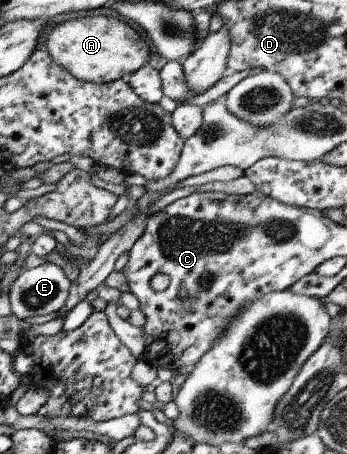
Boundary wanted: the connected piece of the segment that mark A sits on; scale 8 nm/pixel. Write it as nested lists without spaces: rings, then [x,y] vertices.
[[[78,16],[54,26],[46,38],[47,53],[51,59],[63,66],[75,79],[91,83],[109,83],[132,74],[148,62],[148,44],[142,42],[136,31],[126,22],[112,16]]]

